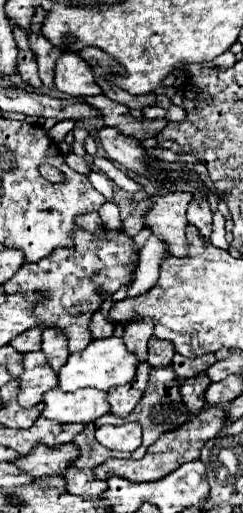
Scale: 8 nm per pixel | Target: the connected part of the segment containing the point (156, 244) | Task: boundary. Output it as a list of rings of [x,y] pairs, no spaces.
[[[152,234],[138,254],[138,268],[134,272],[134,282],[128,288],[128,296],[140,296],[142,292],[148,292],[154,282],[158,282],[160,264],[168,256],[168,244],[160,236]]]

